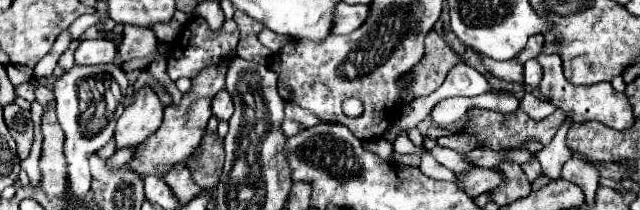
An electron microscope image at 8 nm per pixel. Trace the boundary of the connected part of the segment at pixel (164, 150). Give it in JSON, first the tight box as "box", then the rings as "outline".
{"box":[131,62,229,178],"outline":[[[219,62],[219,64],[213,64],[209,68],[203,68],[191,80],[191,90],[187,94],[183,94],[183,100],[179,104],[171,104],[165,108],[163,124],[157,128],[155,134],[151,134],[135,150],[135,158],[131,162],[131,168],[135,168],[135,172],[139,172],[141,176],[157,174],[163,178],[163,172],[167,172],[167,168],[171,168],[173,164],[185,164],[187,162],[191,152],[199,146],[201,136],[203,136],[205,126],[207,126],[207,120],[213,114],[211,112],[211,100],[225,86],[227,68],[229,68],[229,62]]]}

